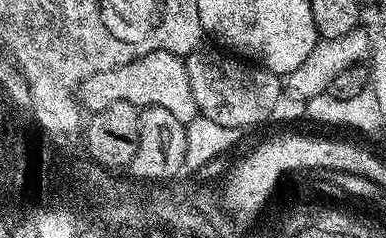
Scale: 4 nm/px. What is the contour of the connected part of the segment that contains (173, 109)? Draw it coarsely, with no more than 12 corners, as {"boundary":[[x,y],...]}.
{"boundary":[[156,50],[145,62],[86,78],[79,98],[92,112],[112,102],[198,116],[185,63]]}

